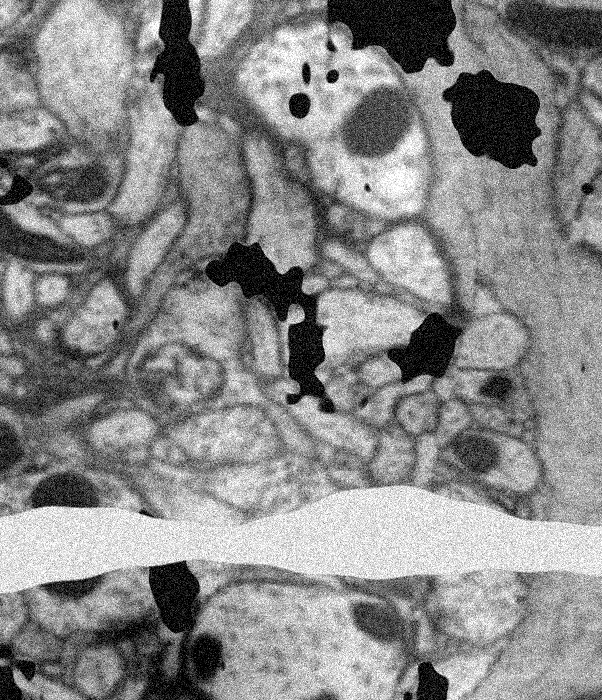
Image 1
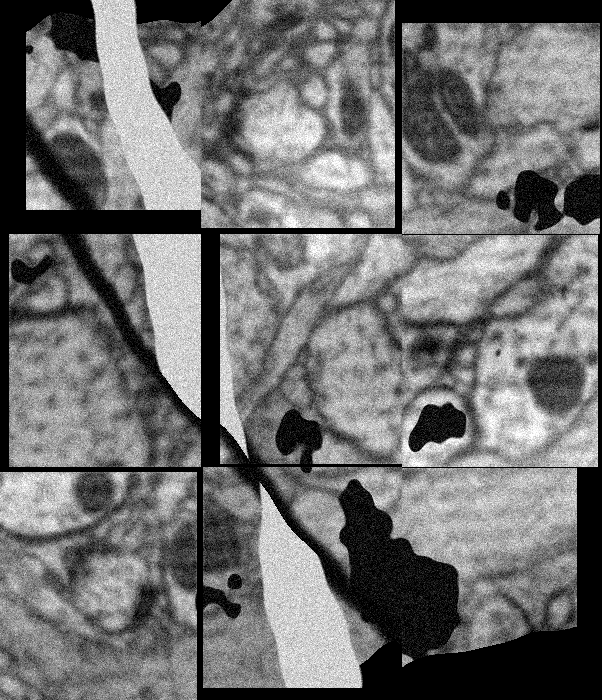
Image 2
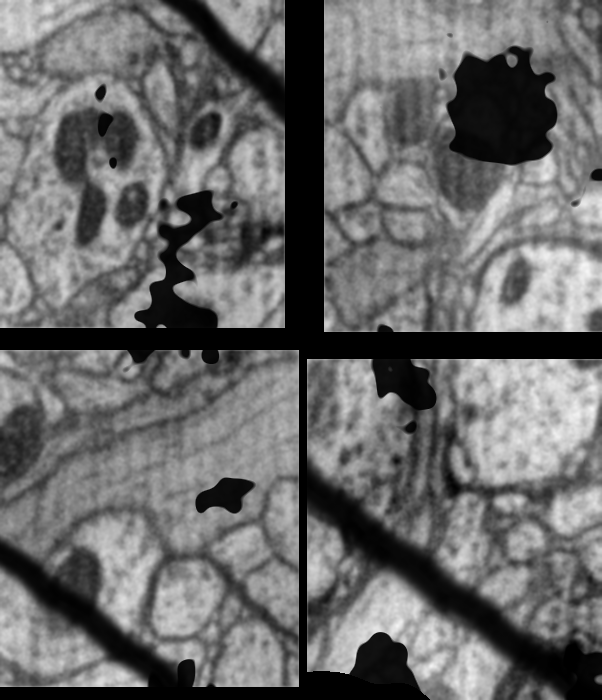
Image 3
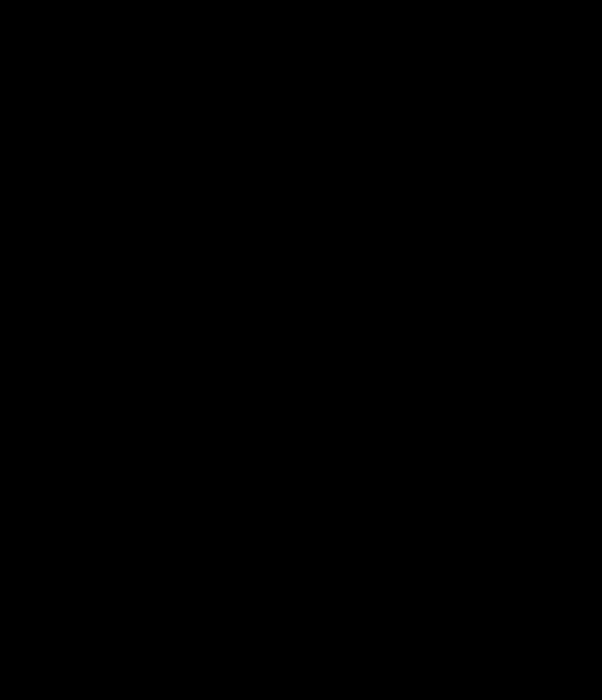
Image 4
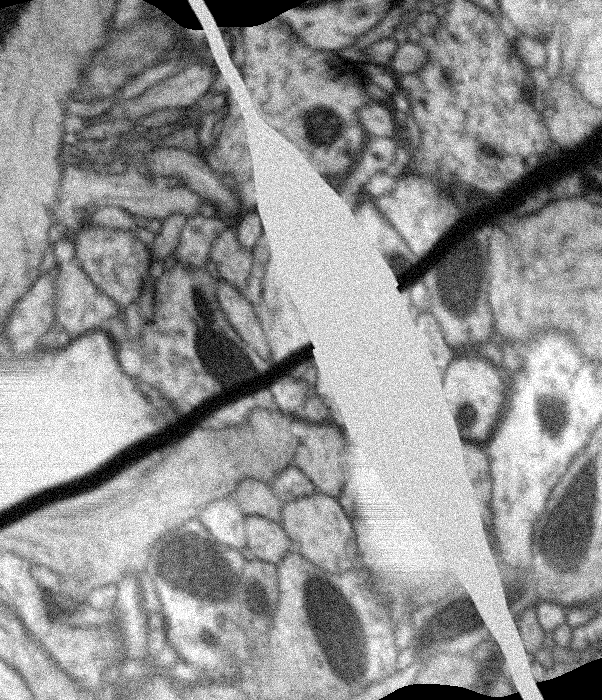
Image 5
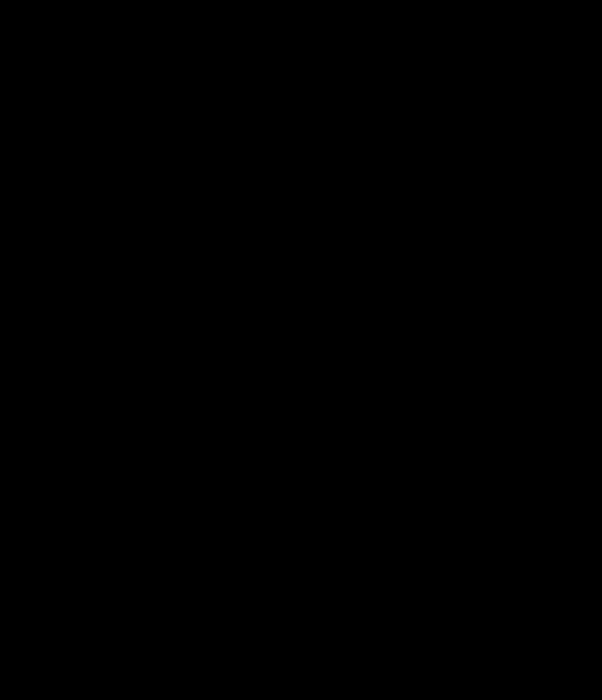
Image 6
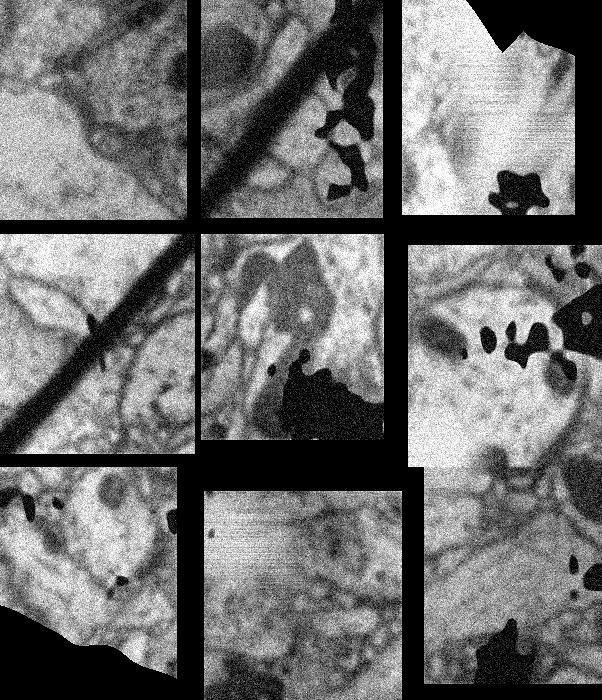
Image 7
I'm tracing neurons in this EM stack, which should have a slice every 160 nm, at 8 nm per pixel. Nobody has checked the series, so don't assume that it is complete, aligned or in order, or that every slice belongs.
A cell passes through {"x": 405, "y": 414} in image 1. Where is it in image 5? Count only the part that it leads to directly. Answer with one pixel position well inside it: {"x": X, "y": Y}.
{"x": 293, "y": 481}

